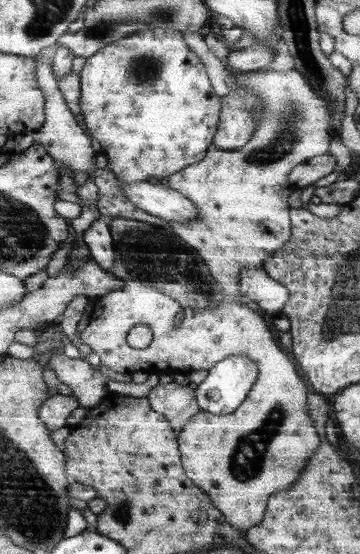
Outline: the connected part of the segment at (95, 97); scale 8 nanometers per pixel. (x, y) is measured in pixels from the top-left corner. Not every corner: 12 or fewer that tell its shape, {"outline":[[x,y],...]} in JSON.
{"outline":[[179,30],[113,42],[81,112],[121,182],[207,158],[223,118]]}

